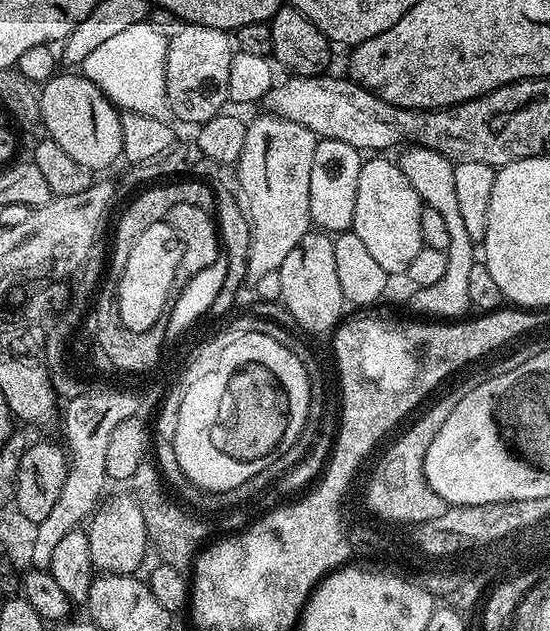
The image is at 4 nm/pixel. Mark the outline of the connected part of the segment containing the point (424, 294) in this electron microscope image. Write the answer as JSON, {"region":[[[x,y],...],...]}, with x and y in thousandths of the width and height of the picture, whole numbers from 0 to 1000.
{"region":[[[745,230],[733,239],[738,241],[720,252],[727,274],[742,281],[749,300],[756,300],[773,326],[793,331],[804,339],[811,361],[818,366],[818,393],[811,396],[815,426],[807,426],[807,439],[793,445],[793,452],[758,456],[745,474],[745,487],[753,493],[762,493],[760,499],[767,502],[787,502],[796,509],[833,509],[849,498],[845,493],[855,493],[858,487],[851,468],[851,437],[856,436],[858,420],[865,414],[865,404],[862,404],[865,387],[853,376],[849,358],[844,357],[842,342],[835,333],[824,273],[829,258],[816,246],[784,233]]]}

